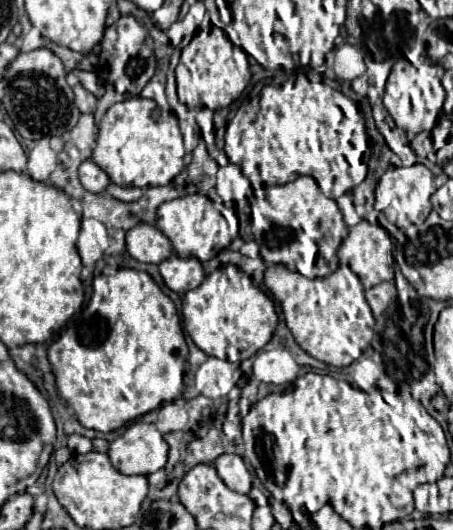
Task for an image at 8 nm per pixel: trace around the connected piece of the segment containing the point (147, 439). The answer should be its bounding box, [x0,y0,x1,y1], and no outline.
[109,421,167,475]

